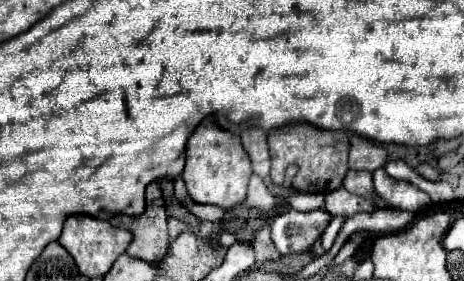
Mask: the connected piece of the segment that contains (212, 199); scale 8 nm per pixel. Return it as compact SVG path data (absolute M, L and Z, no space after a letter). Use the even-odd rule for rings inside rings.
M204 120L188 140L188 160L182 172L190 198L198 204L212 204L228 210L244 202L250 176L250 158L244 152L240 138L236 138L236 134L228 130L222 130L212 120Z

